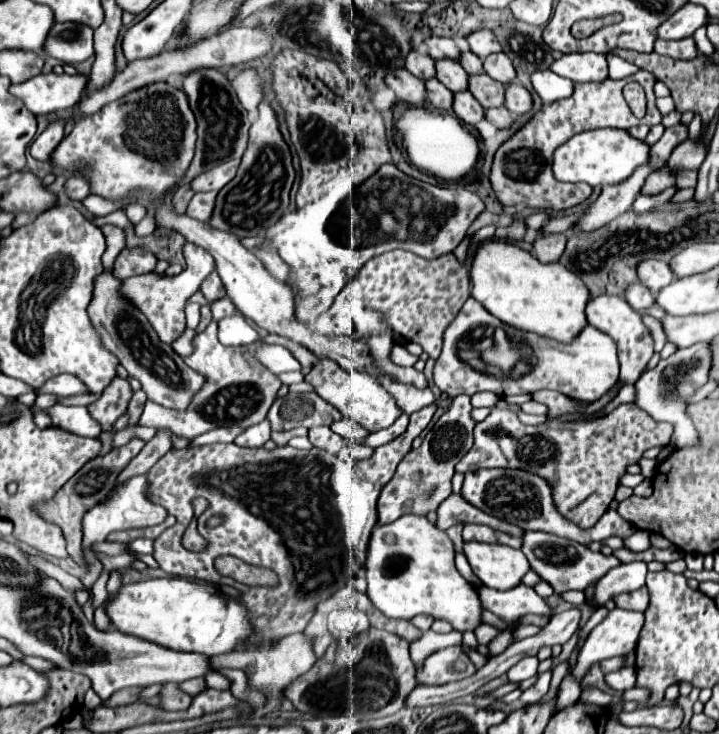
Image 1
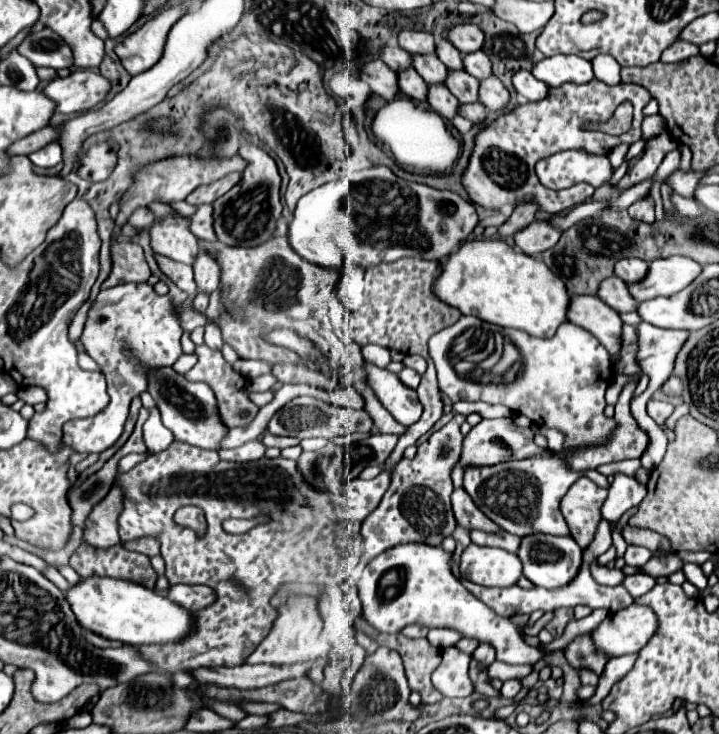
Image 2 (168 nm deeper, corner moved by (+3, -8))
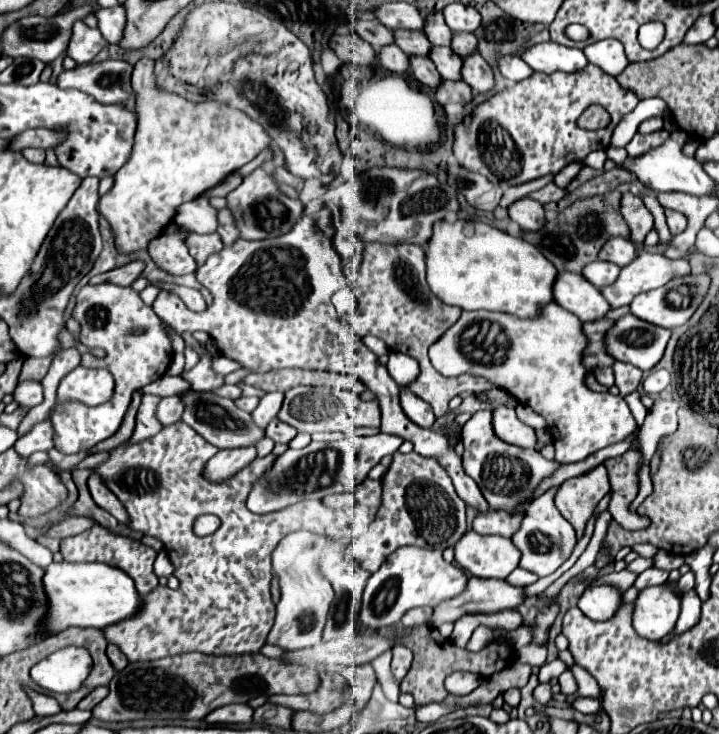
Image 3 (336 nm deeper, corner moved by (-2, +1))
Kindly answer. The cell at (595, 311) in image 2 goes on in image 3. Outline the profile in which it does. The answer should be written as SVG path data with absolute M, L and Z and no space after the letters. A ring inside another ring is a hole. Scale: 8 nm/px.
M561 272L555 280L555 302L577 314L581 322L595 322L611 312L611 306L599 288L587 282L587 278L571 272Z

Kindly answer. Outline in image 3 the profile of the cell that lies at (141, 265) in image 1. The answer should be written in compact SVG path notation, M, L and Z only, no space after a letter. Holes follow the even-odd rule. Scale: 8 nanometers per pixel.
M133 260L121 268L115 268L111 272L99 274L91 278L91 284L101 284L101 282L115 282L119 286L131 286L145 270L145 262L143 260Z

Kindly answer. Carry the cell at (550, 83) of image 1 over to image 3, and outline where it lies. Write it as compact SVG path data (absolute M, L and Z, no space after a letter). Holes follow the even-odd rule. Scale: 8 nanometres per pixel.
M519 56L501 58L499 68L501 68L501 74L511 82L521 82L521 80L525 80L525 78L529 78L533 74L531 66L527 62L523 62Z

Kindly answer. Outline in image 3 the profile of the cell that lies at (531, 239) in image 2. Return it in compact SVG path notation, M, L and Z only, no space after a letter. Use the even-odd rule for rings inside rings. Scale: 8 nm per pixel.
M521 198L509 206L509 218L521 226L525 232L541 230L545 224L545 210L539 202L531 198Z

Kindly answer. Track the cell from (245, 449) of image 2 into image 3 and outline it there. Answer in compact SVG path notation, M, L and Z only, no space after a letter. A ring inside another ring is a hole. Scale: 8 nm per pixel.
M255 446L247 448L231 448L231 450L219 450L205 466L205 476L213 482L221 482L231 478L235 472L239 472L243 466L247 466L257 456Z

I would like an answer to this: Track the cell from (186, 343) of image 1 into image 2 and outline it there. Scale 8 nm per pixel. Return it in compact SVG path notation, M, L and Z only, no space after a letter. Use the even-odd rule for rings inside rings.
M194 353L192 355L180 355L178 361L172 365L172 369L178 371L180 375L184 375L186 371L190 371L194 367L194 363L196 363L196 355Z

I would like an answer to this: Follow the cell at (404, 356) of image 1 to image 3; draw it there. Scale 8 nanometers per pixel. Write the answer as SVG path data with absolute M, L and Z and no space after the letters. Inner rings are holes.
M365 336L365 338L363 338L363 342L365 342L365 346L367 346L367 348L369 348L373 354L377 354L377 356L389 354L389 348L387 348L387 344L385 344L383 340L375 338L375 336Z

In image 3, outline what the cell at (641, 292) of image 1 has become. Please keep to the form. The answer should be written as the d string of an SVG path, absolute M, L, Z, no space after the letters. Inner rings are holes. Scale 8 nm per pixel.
M597 260L597 262L591 262L587 266L587 270L583 270L583 276L595 284L597 288L605 288L605 286L611 286L617 278L619 278L619 272L621 268L611 264L611 262L603 262L603 260Z

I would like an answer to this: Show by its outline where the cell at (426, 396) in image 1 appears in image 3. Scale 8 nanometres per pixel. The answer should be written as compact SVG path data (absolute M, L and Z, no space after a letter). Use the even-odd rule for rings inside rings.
M401 386L399 400L401 400L401 408L409 416L409 420L413 420L415 424L419 424L423 428L431 428L431 424L435 422L431 406L427 406L427 402L421 400L417 394L411 394L409 386Z

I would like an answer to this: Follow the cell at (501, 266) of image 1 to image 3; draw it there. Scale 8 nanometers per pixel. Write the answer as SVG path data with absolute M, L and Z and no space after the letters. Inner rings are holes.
M437 222L431 242L425 246L427 252L427 284L431 292L449 306L463 310L491 310L507 312L519 318L537 318L545 304L553 302L553 284L557 280L557 268L549 262L535 246L523 238L515 238L495 226L483 222Z

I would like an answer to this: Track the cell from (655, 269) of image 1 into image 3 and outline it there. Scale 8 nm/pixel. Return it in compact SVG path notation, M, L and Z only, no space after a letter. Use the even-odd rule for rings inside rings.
M611 238L607 242L607 246L603 246L599 258L609 260L609 262L623 268L637 258L637 250L635 250L635 246L631 246L631 242L623 240L623 238Z

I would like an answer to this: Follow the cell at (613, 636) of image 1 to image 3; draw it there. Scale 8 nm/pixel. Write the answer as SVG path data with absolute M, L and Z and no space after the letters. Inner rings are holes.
M665 584L641 590L633 602L635 632L647 640L661 640L675 628L679 604L679 596Z

